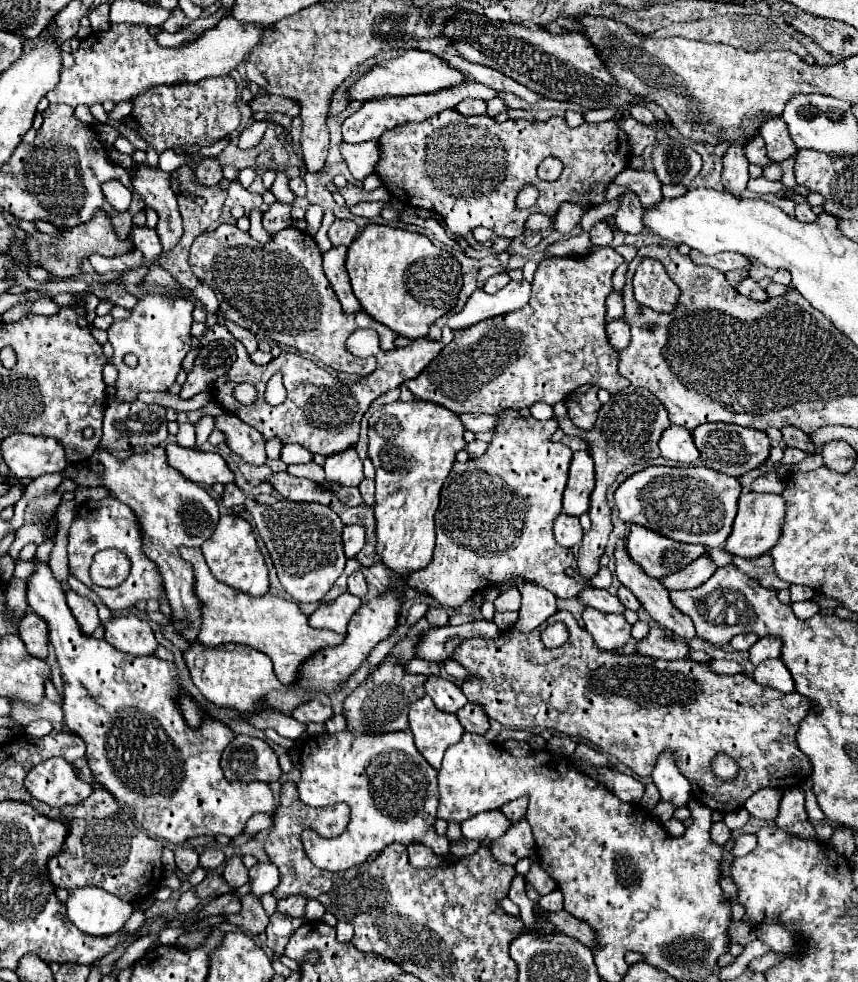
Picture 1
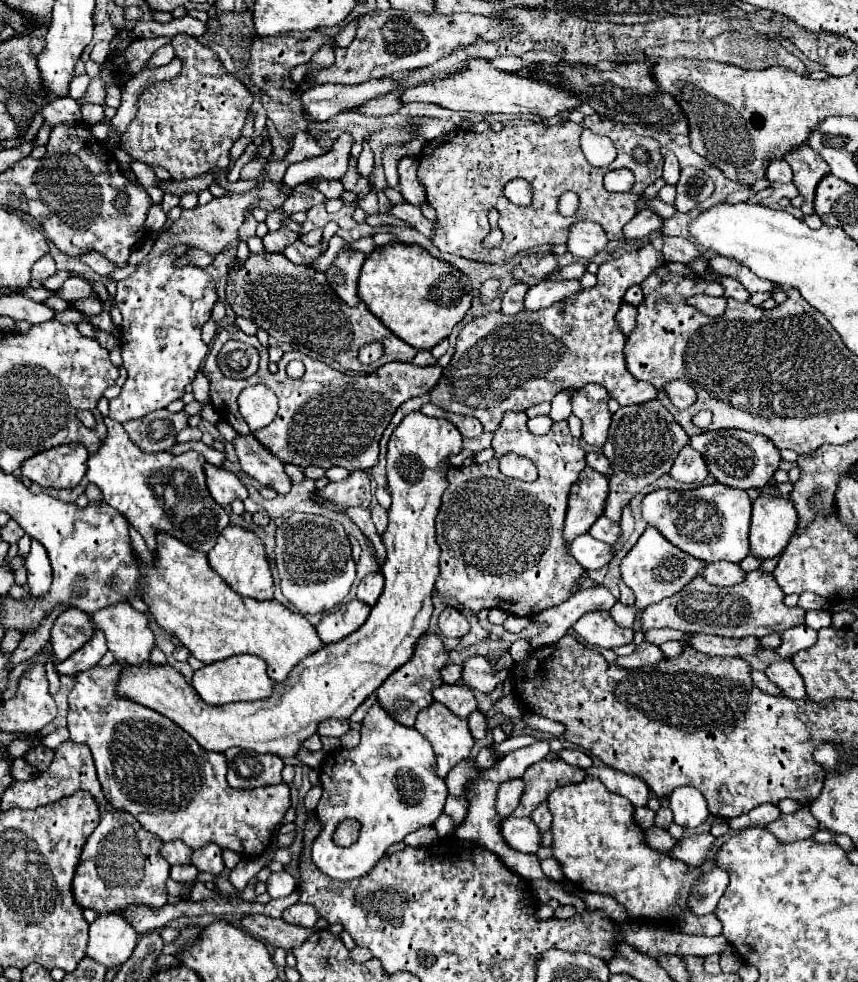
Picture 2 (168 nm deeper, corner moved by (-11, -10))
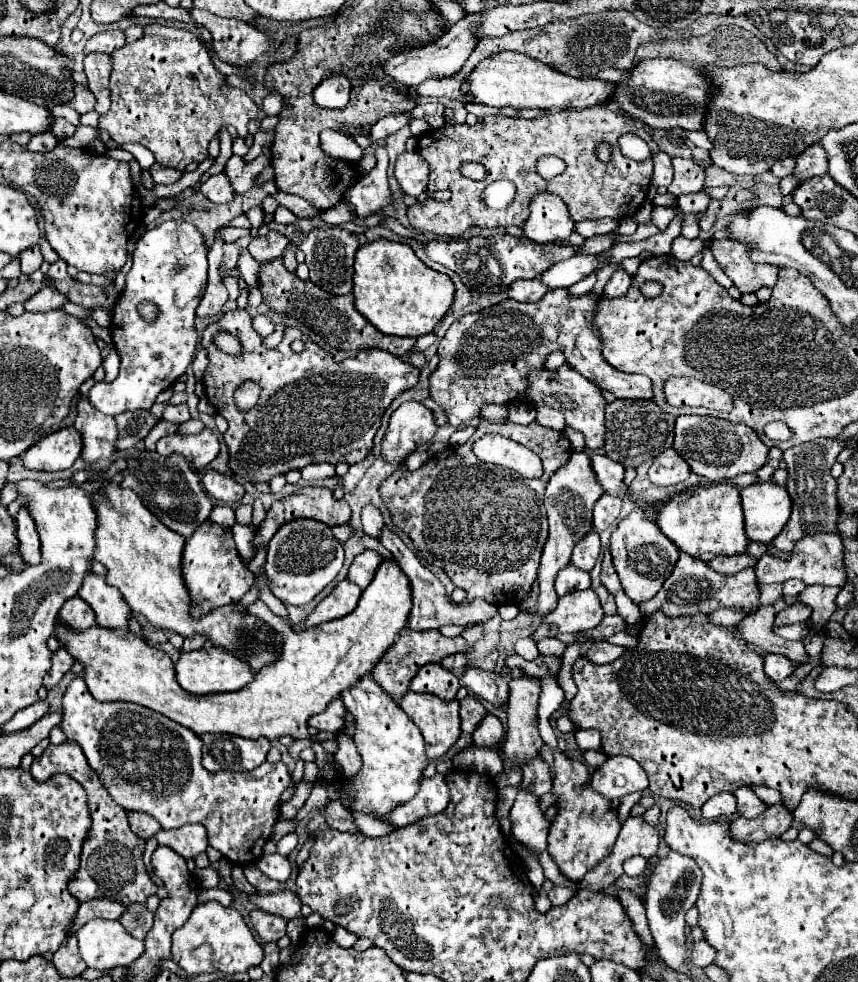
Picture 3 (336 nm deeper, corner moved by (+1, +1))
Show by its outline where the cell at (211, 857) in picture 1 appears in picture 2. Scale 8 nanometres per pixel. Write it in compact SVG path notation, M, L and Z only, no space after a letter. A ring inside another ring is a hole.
M205 845L197 851L193 851L191 861L199 871L205 871L205 873L211 873L211 875L219 875L225 869L219 845Z

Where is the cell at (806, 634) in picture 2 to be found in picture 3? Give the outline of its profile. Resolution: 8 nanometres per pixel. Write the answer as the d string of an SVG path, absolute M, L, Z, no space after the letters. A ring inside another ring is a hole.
M793 602L789 608L781 610L781 612L775 616L775 626L805 622L809 616L811 616L811 606L807 606L807 604L803 604L803 602Z

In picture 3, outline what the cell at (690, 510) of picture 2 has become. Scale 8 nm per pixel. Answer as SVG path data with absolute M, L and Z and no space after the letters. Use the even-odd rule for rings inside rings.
M717 484L717 486L709 486L709 488L693 488L691 494L689 492L681 492L675 498L669 498L667 504L659 510L657 516L657 526L661 528L661 532L675 542L675 546L693 556L699 558L703 562L713 560L715 556L735 556L747 550L749 544L749 536L743 528L743 510L741 510L741 500L739 500L739 492L735 486L729 484Z

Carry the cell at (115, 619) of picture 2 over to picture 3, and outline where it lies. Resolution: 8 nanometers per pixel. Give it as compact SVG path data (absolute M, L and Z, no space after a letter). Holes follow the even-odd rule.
M87 574L85 582L79 590L79 596L89 602L89 606L95 610L97 624L103 628L127 628L129 620L129 606L125 606L121 594L117 594L117 588L109 586L103 576L99 574Z

